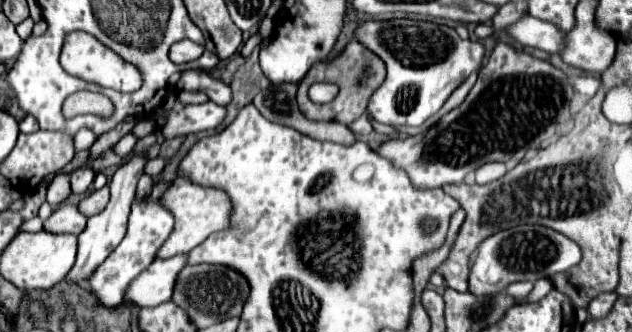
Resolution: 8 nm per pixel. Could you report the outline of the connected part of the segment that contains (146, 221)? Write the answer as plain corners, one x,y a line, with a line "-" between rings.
142,197
132,203
132,213
128,219
126,237
110,253
110,257
94,271
94,275
88,279
92,293
100,299
102,305
106,305
106,307
122,305
128,285
136,279
136,275
140,275
144,269
148,269
148,265
156,259
160,245
164,245
164,239
168,239
168,233
172,233
172,229
174,229
174,217
164,207
164,203
160,199
148,201
146,197

